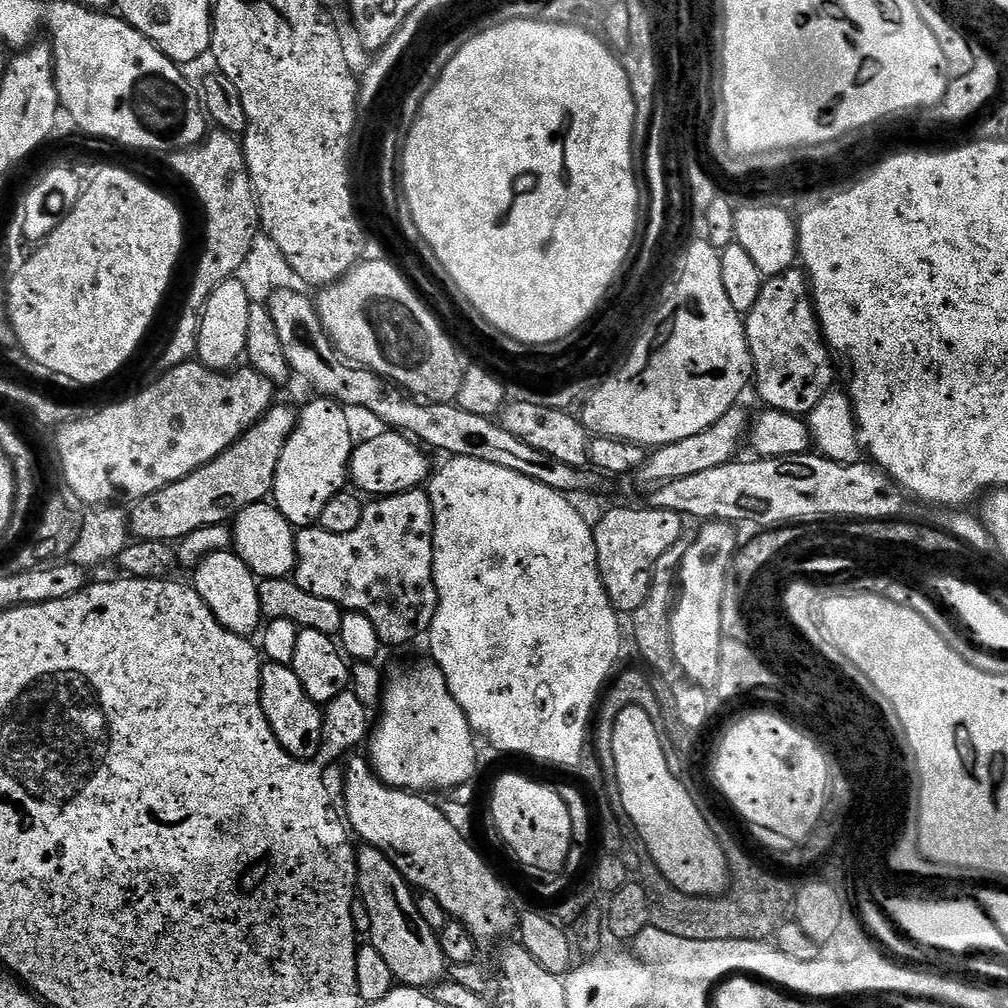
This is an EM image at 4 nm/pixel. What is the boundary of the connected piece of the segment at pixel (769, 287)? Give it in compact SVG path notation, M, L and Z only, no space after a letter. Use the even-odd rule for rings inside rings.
M794 266L788 272L767 277L758 294L758 302L754 302L754 306L746 314L744 329L752 351L754 392L756 388L761 405L801 418L807 417L834 384L832 382L834 356L824 339L824 333L820 330L820 319L816 317L816 306L812 303L812 290L807 275L799 267Z

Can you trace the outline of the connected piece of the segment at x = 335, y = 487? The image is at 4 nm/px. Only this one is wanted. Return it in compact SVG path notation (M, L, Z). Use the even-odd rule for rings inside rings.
M327 398L312 399L316 400L299 409L296 429L278 458L278 470L270 493L276 509L297 530L313 527L322 510L326 510L326 502L345 491L350 480L349 464L354 449L346 426L344 405Z

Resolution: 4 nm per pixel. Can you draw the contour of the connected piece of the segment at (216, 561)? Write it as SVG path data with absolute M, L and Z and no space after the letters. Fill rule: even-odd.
M235 551L211 552L194 569L194 576L197 594L202 598L202 602L206 602L206 606L210 606L214 618L218 618L218 622L226 626L226 630L239 636L251 637L261 627L258 577L249 570L246 562L242 562L242 558L236 555Z

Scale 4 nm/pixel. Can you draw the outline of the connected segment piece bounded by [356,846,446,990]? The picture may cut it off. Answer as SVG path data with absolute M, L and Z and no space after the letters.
M364 846L357 851L356 890L359 903L364 904L370 914L370 930L367 935L372 939L371 947L376 948L378 954L382 954L382 959L386 961L386 966L390 966L393 977L401 985L421 990L431 989L445 979L446 961L442 954L440 937L433 928L426 926L426 918L418 914L413 889L405 882L403 874L394 866L394 862L390 862L390 858L382 854L382 850Z

